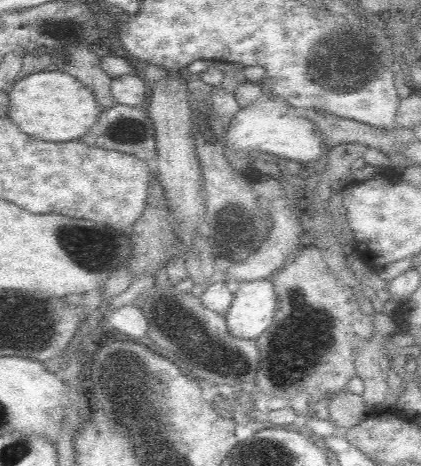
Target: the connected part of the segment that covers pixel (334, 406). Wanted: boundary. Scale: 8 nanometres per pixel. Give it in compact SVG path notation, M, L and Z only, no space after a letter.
M344 390L330 402L328 420L338 428L350 430L350 428L362 424L362 420L366 420L368 410L370 410L370 406L366 404L364 396Z

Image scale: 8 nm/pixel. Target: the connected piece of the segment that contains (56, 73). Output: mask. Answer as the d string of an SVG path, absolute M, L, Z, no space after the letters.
M44 70L30 74L28 78L18 80L14 84L6 116L20 130L30 136L36 136L38 140L70 142L82 140L80 136L86 136L86 132L94 128L94 124L100 120L100 114L102 110L98 106L98 98L80 80L60 70Z

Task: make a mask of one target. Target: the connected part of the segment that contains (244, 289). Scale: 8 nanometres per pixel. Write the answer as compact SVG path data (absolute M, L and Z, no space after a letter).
M256 280L256 282L242 282L238 286L238 292L234 296L234 302L232 302L232 294L224 288L220 288L218 284L210 284L204 294L200 296L202 304L212 310L212 312L228 312L230 304L230 312L228 312L228 328L230 328L230 334L236 336L236 338L246 338L246 340L254 340L258 338L262 332L268 330L268 326L272 324L272 316L274 316L274 310L276 310L276 292L274 292L274 284L270 280Z

